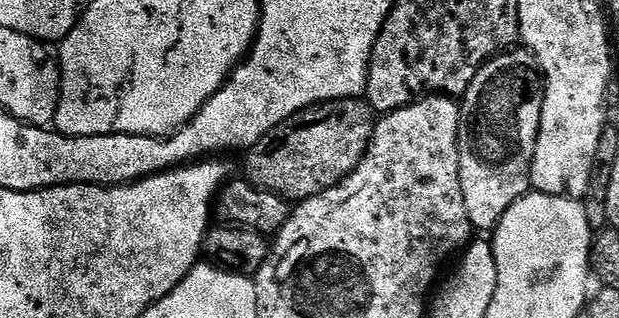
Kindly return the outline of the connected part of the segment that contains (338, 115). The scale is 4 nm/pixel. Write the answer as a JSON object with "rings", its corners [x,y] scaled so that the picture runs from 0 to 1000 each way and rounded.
{"rings":[[[585,305],[506,330],[426,425],[426,437],[396,484],[396,553],[417,594],[439,601],[470,638],[494,632],[543,588],[577,528],[604,434],[606,390],[604,343]]]}

